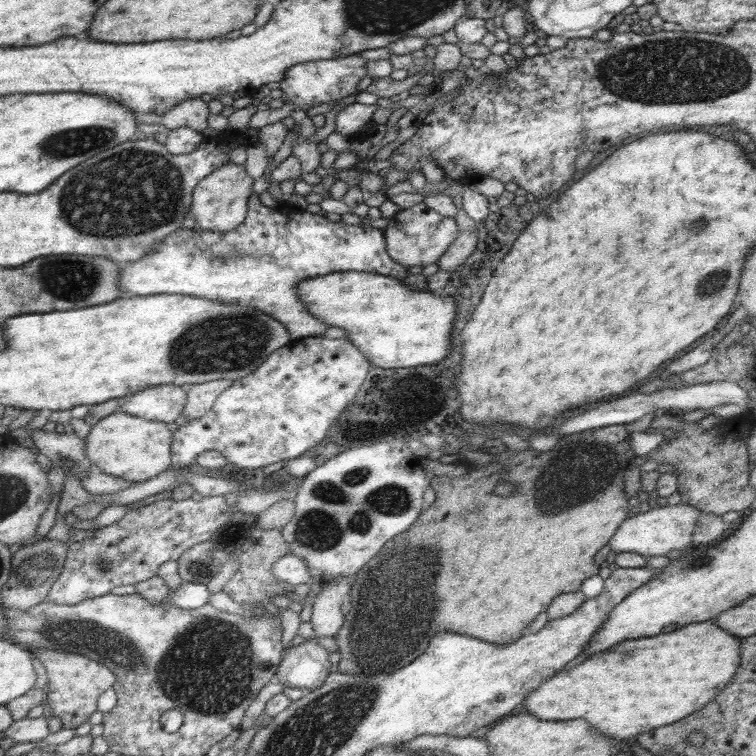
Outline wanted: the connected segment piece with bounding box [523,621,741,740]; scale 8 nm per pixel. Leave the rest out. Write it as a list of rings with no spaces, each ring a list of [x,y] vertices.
[[[715,621],[686,624],[673,632],[651,638],[624,640],[605,652],[595,653],[581,662],[571,664],[573,668],[565,672],[560,670],[553,674],[531,693],[527,693],[523,702],[527,712],[535,714],[539,720],[585,718],[589,724],[593,724],[593,728],[609,738],[633,738],[639,732],[649,732],[653,728],[681,720],[683,716],[703,708],[703,704],[723,691],[739,667],[740,641],[738,636],[719,628]]]

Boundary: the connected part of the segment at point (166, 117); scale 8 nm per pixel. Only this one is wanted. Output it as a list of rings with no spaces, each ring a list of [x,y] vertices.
[[[199,97],[183,100],[165,114],[153,114],[152,112],[134,114],[134,121],[138,124],[161,124],[169,130],[187,127],[200,133],[206,127],[208,118],[207,103]]]

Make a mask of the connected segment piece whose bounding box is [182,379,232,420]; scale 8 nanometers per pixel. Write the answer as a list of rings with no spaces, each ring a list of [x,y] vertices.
[[[229,379],[210,380],[204,383],[191,384],[186,387],[186,401],[182,415],[187,419],[197,419],[203,416],[215,402],[215,399],[232,381]]]

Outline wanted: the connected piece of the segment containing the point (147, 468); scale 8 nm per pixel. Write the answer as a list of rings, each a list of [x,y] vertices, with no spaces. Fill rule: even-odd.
[[[113,411],[91,426],[83,440],[87,460],[108,475],[139,483],[170,468],[172,432],[161,421],[145,420],[123,411]]]

